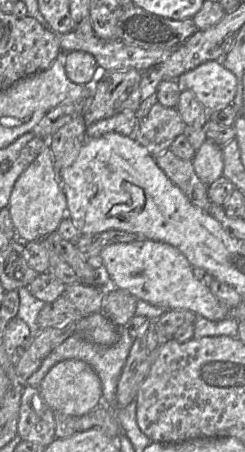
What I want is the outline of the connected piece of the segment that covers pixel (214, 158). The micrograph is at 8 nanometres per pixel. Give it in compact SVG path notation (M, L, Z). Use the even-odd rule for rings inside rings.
M206 139L192 159L197 176L207 186L223 176L222 147L214 141Z

